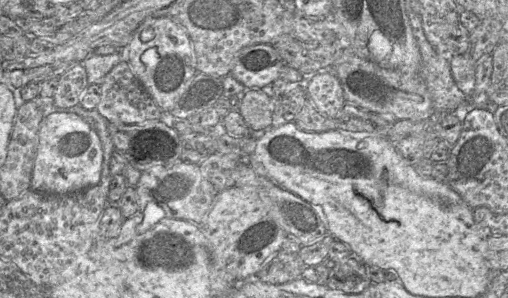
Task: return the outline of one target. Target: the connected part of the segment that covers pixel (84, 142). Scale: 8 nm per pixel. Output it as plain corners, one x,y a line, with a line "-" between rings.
52,109
42,120
30,189
53,194
69,194
97,185
101,177
101,141
91,126
67,109

